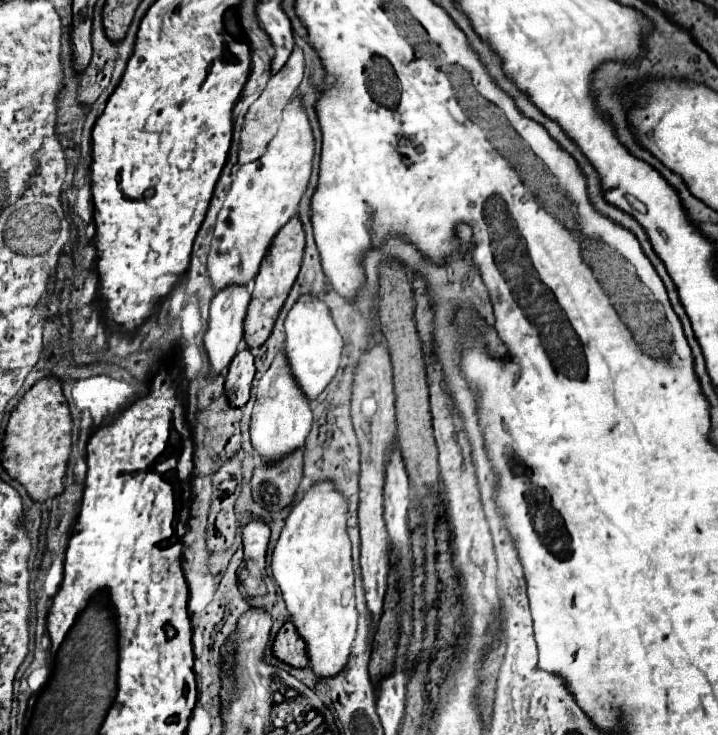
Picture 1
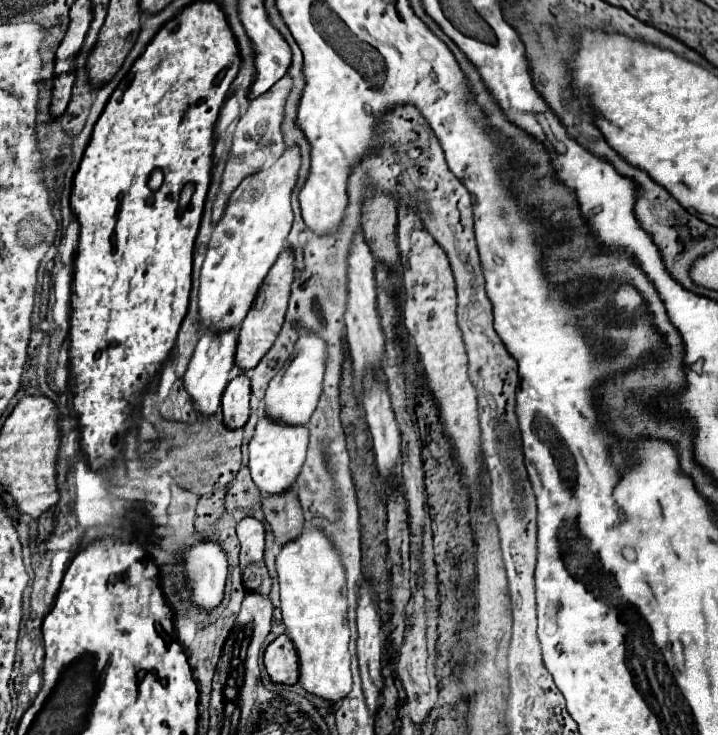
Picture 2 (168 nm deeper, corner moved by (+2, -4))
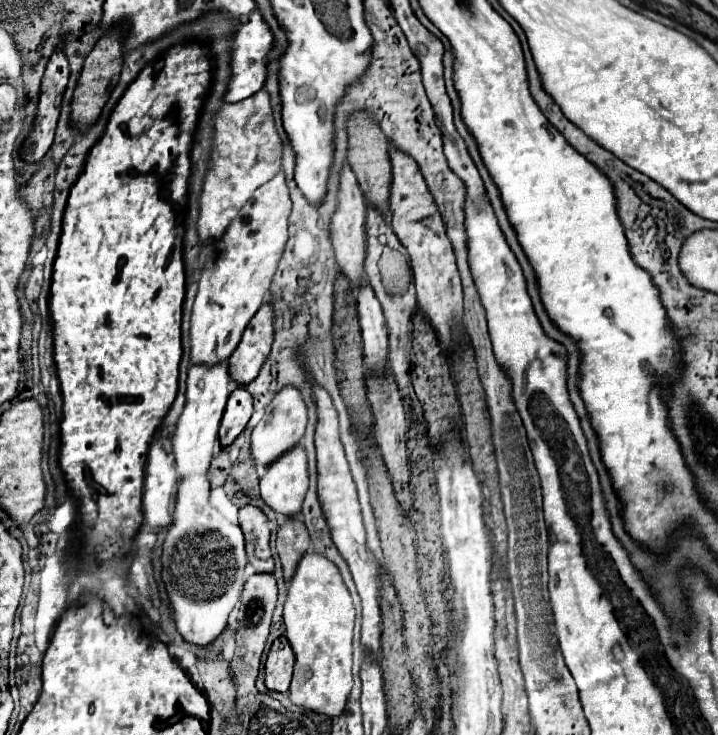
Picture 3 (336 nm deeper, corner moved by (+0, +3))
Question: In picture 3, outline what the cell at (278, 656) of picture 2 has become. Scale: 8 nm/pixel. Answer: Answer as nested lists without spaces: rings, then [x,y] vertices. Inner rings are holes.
[[[279,637],[273,641],[271,651],[267,655],[265,663],[265,685],[269,691],[279,691],[285,693],[291,683],[293,675],[293,665],[295,665],[295,655],[285,637]]]

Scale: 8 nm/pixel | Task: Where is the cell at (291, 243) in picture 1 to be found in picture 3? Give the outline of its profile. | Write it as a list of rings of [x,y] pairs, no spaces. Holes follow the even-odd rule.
[[[265,303],[247,325],[241,345],[229,357],[229,377],[239,385],[249,385],[261,371],[273,343],[273,311],[271,305]]]

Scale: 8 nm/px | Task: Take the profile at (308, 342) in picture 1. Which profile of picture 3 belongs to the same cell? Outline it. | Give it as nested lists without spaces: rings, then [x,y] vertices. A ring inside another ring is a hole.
[[[287,385],[269,403],[269,407],[265,409],[263,419],[259,421],[259,425],[251,433],[251,457],[253,457],[255,467],[265,469],[265,467],[273,465],[289,449],[299,445],[299,441],[301,441],[301,437],[305,433],[305,425],[307,425],[307,407],[301,401],[301,393],[295,387]]]

